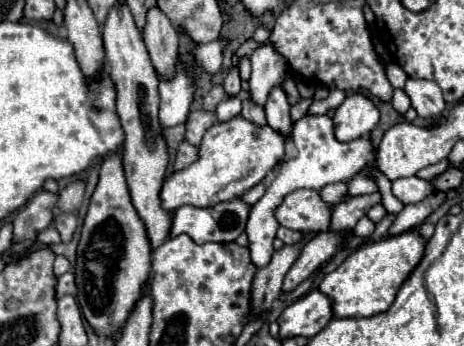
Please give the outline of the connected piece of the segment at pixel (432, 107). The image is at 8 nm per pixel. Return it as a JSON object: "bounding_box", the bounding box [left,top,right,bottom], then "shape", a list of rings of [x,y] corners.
{"bounding_box":[404,79,446,117],"shape":[[[408,79],[404,85],[406,95],[412,101],[412,107],[420,117],[436,117],[444,111],[446,103],[440,87],[434,81],[426,79]]]}

